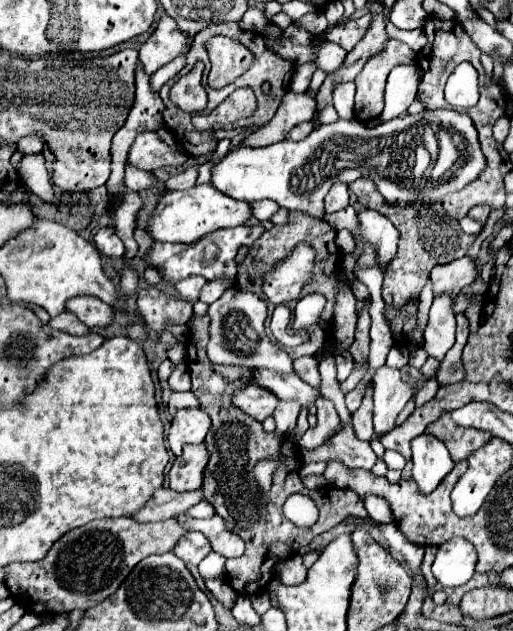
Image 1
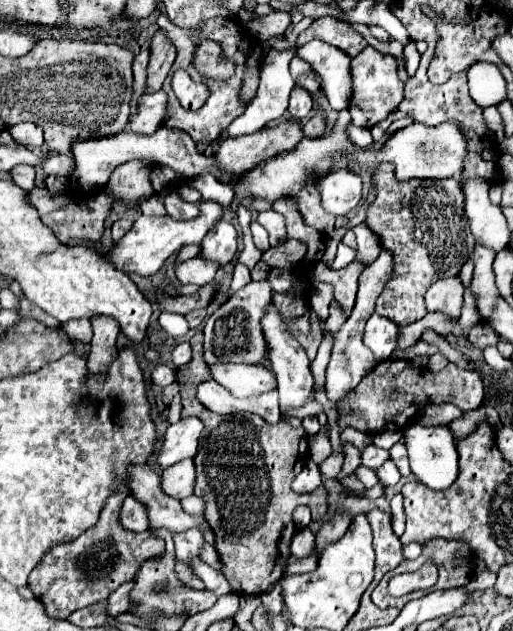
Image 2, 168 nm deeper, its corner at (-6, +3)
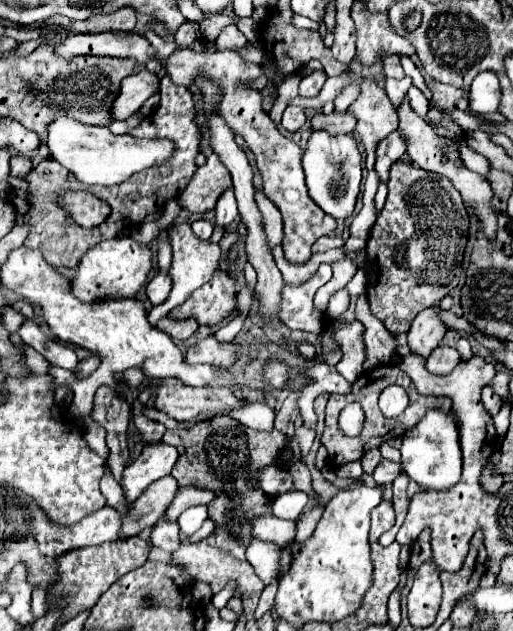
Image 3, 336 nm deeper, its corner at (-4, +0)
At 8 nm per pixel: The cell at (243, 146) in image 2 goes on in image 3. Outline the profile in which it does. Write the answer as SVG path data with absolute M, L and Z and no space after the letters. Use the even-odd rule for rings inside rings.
M210 154L206 158L206 164L194 172L188 186L178 194L178 202L182 210L188 210L190 214L204 214L214 210L218 196L230 186L230 174L226 168L222 168L218 156Z

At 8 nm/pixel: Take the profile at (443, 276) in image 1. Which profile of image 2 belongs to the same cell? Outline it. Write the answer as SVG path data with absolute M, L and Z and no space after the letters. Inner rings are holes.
M460 275L438 279L426 291L426 309L444 311L450 317L458 317L462 307L462 295L464 295L464 285L460 281Z

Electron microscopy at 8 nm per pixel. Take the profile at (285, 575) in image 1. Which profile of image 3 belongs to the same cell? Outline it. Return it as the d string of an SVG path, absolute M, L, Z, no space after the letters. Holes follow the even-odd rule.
M316 504L316 506L308 508L300 516L300 520L296 522L296 542L302 542L302 540L306 540L306 538L312 536L314 528L316 528L320 516L322 516L322 512L324 512L324 506L322 504Z

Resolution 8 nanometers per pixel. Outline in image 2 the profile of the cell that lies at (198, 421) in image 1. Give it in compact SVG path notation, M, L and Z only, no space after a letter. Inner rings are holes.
M184 417L178 423L170 425L162 439L162 453L158 457L158 463L162 467L168 467L186 457L194 457L198 453L202 431L204 423L198 417Z

